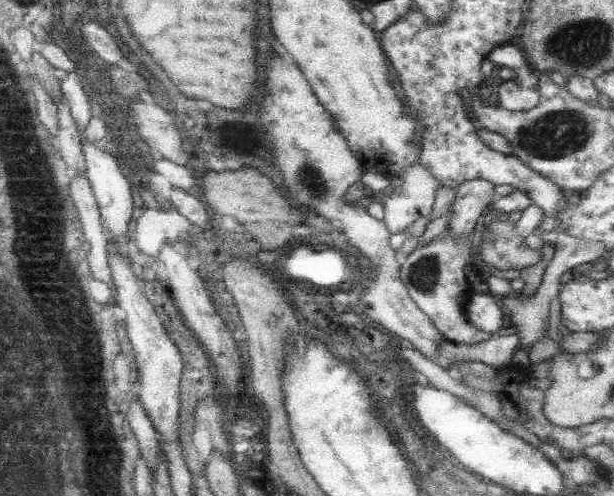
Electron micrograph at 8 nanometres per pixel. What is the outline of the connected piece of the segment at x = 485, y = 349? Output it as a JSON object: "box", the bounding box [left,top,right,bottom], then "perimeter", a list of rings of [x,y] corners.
{"box":[438,335,518,369],"perimeter":[[[491,335],[486,341],[480,343],[462,345],[453,344],[444,339],[438,343],[438,363],[447,365],[450,358],[462,358],[464,361],[479,361],[498,369],[499,366],[508,363],[514,349],[518,345],[518,335]]]}

